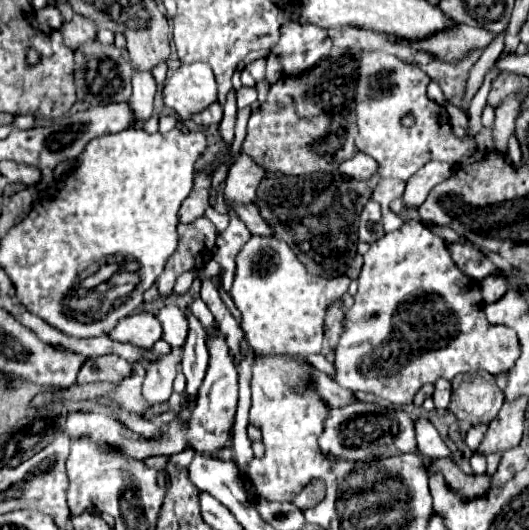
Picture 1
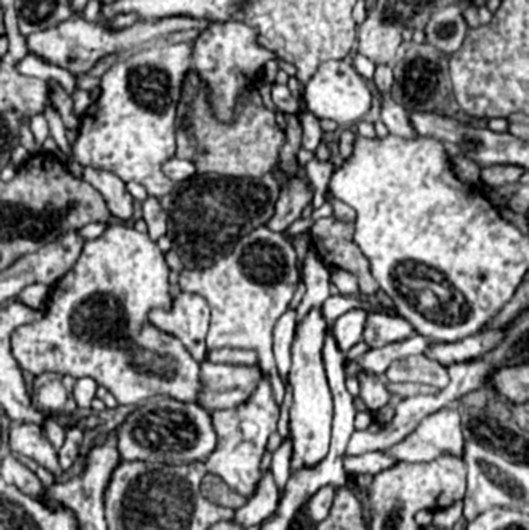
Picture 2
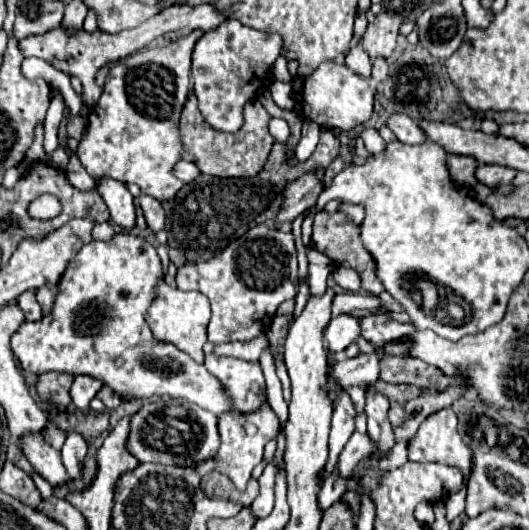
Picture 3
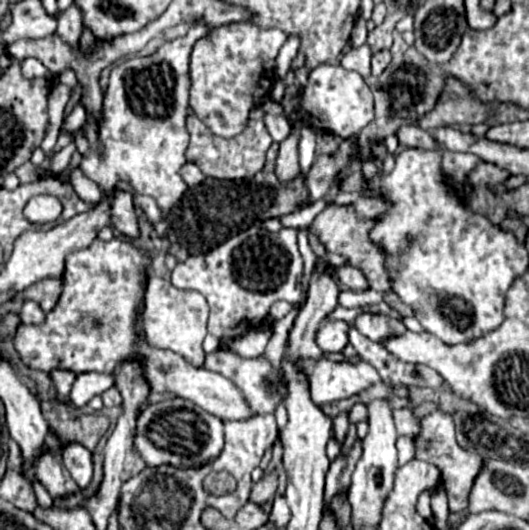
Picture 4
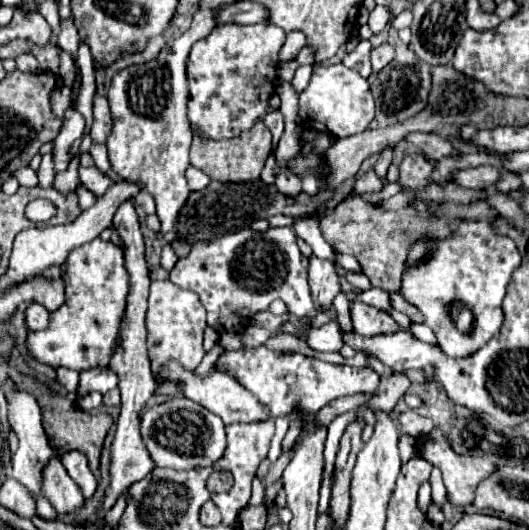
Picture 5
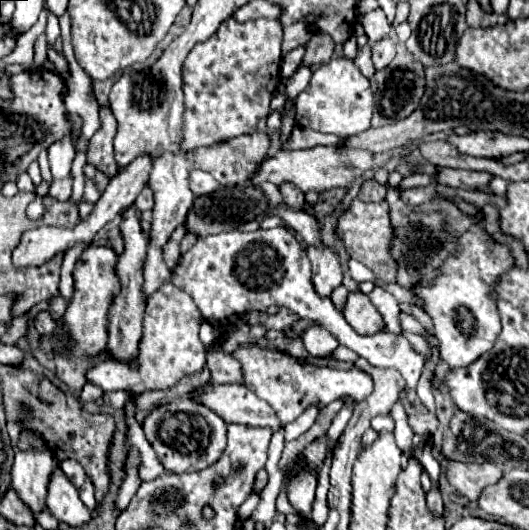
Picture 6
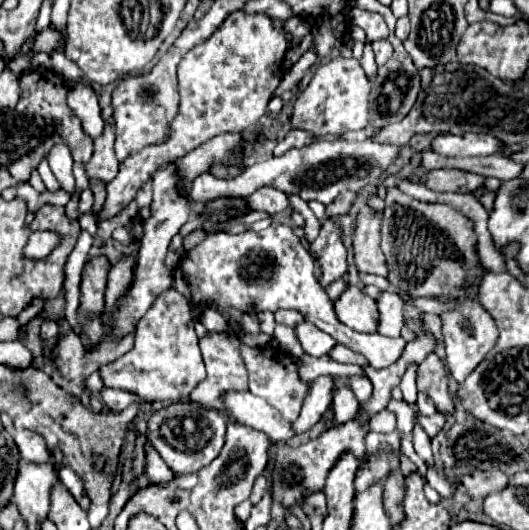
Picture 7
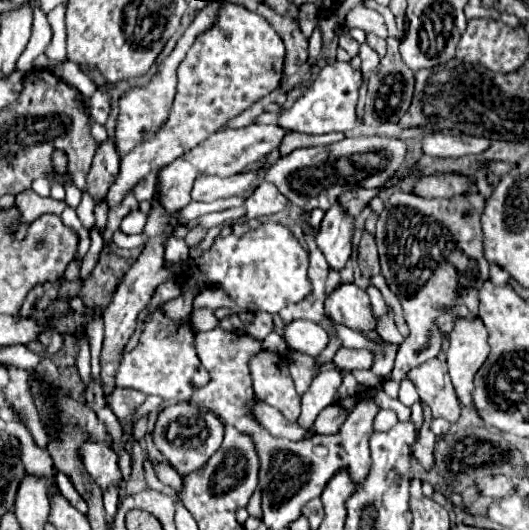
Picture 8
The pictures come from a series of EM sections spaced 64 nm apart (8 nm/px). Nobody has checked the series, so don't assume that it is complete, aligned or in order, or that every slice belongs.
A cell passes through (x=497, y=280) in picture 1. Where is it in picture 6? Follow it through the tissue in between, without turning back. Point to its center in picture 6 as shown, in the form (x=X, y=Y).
(x=45, y=324)

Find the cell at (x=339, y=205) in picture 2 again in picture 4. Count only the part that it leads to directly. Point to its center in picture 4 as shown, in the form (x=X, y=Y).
(x=367, y=209)

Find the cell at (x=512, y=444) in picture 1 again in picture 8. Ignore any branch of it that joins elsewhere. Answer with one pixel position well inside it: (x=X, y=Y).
(x=74, y=529)

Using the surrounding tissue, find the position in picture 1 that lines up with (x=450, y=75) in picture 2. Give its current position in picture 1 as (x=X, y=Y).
(x=78, y=75)

